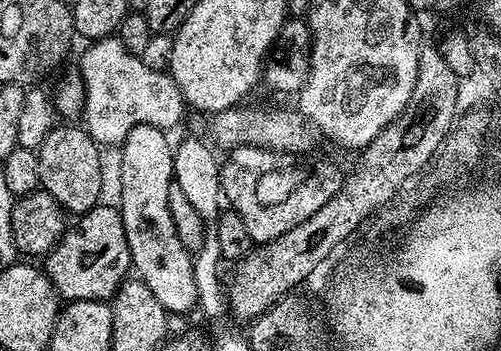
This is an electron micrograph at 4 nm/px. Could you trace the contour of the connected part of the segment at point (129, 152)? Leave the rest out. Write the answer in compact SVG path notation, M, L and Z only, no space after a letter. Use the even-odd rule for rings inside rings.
M139 124L127 132L124 142L119 147L121 153L121 202L119 209L123 228L127 232L127 248L129 260L136 277L145 282L147 288L155 294L159 303L170 315L185 314L196 307L197 294L195 276L193 275L194 255L183 244L177 231L175 220L171 216L169 189L173 187L173 154L174 147L170 144L170 135L166 131L155 128L151 124Z

